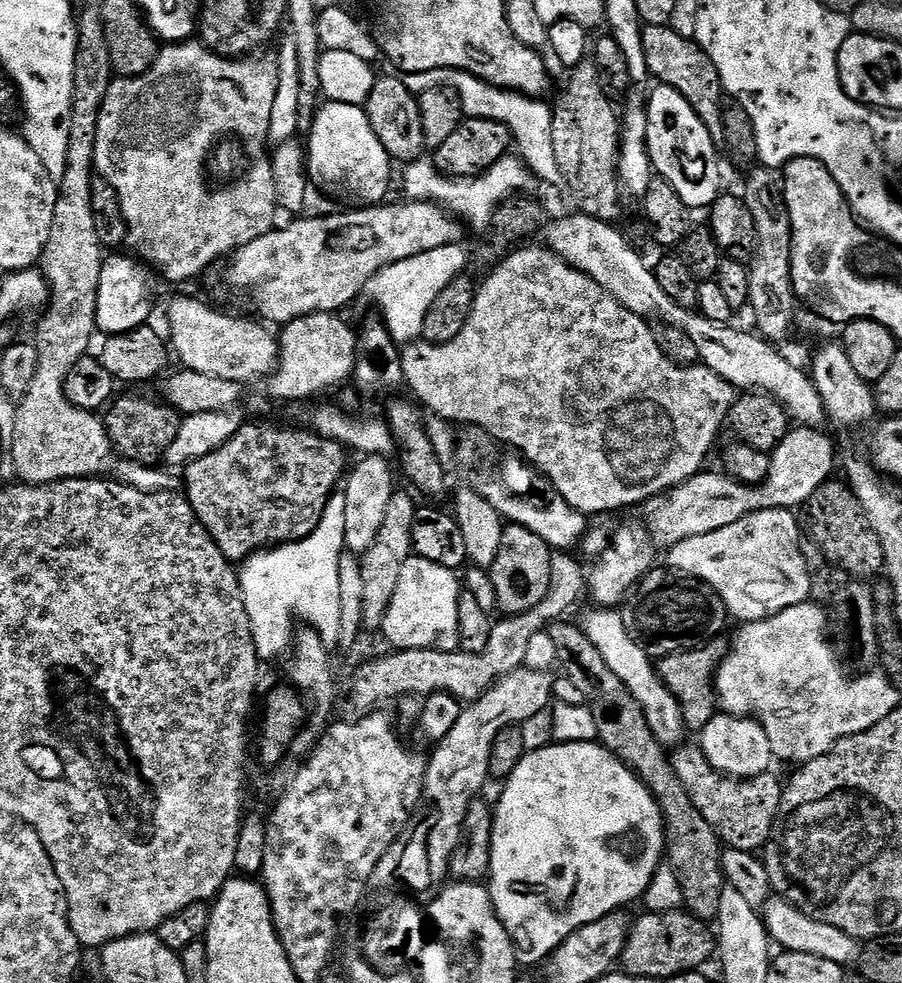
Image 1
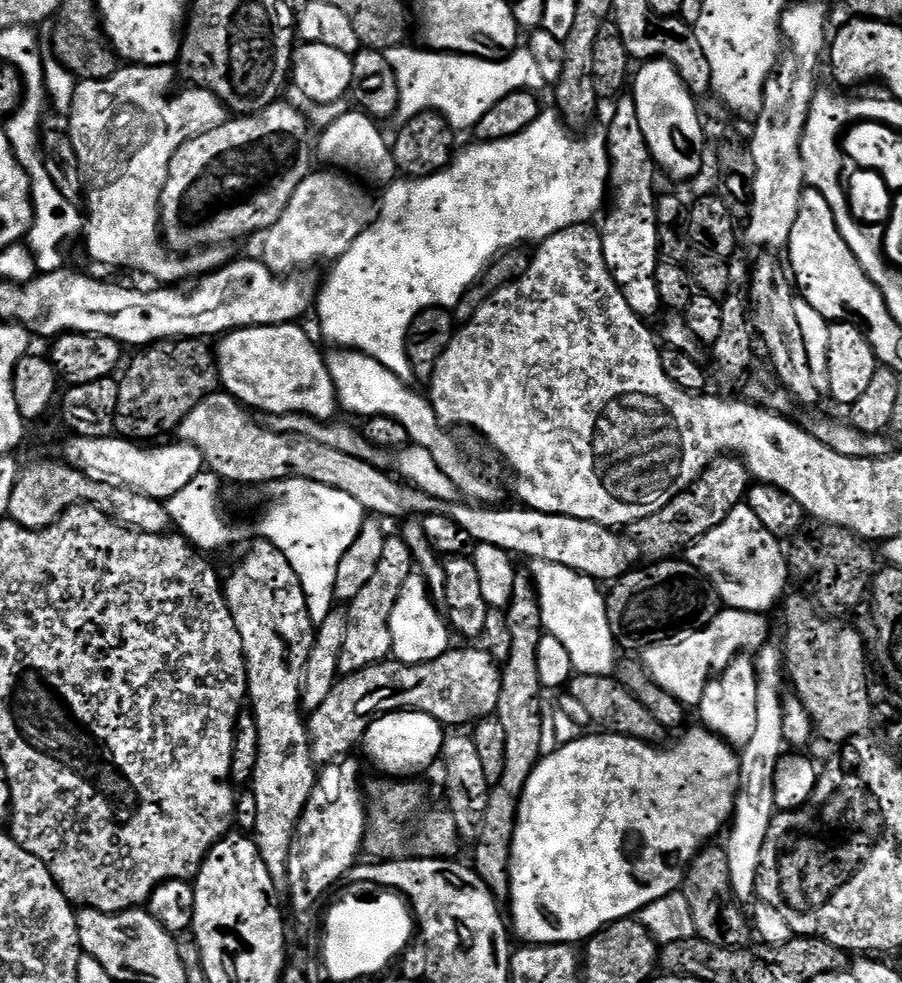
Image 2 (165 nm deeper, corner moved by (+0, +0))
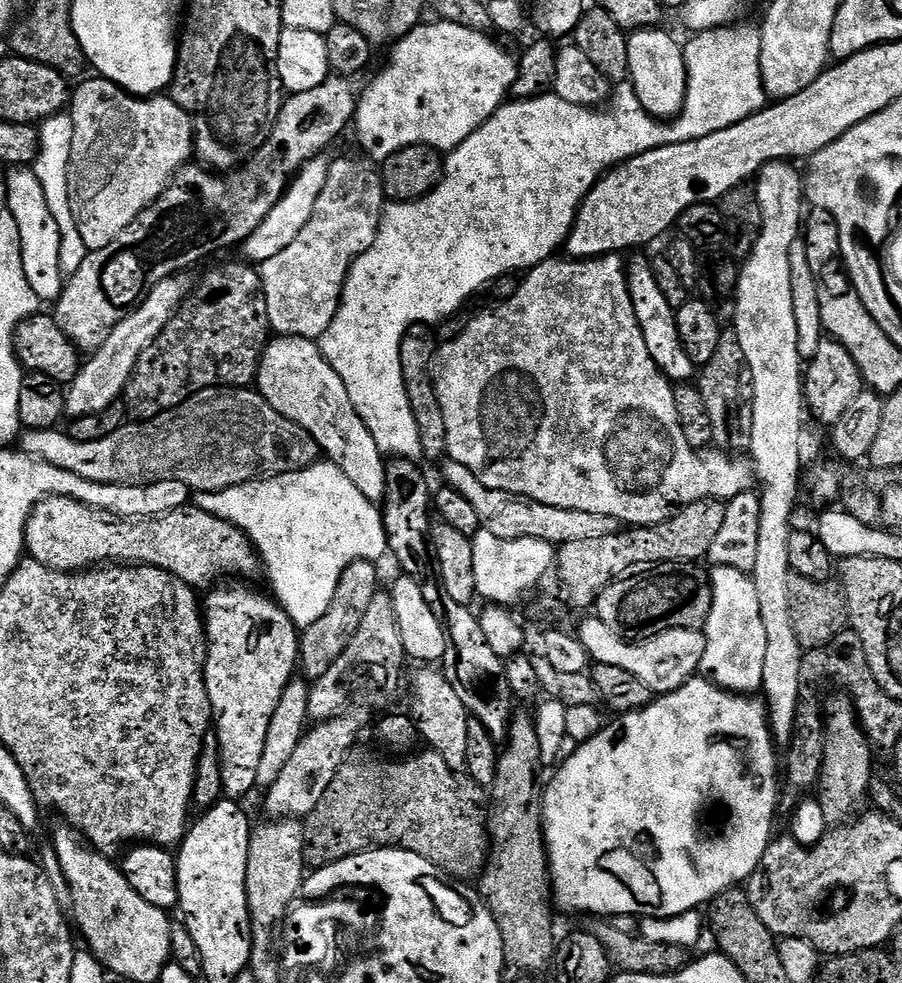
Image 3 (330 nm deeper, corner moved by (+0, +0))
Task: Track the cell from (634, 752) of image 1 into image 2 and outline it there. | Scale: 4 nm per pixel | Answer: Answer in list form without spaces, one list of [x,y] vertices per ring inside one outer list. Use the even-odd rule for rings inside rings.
[[[705,846],[692,860],[688,873],[684,875],[682,891],[686,902],[690,902],[690,915],[694,918],[696,935],[706,942],[714,942],[714,946],[727,948],[749,947],[753,939],[754,929],[750,923],[749,913],[745,905],[737,900],[734,886],[730,884],[730,862],[728,853],[723,847]]]

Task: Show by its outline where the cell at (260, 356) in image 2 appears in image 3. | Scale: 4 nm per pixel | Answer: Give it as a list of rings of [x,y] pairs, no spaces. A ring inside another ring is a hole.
[[[276,336],[269,339],[260,355],[256,371],[255,387],[282,418],[298,422],[318,442],[321,453],[336,464],[362,490],[362,494],[373,502],[383,501],[386,494],[386,456],[378,445],[366,423],[355,412],[350,397],[346,394],[346,382],[338,378],[338,370],[326,362],[317,341],[297,336]]]

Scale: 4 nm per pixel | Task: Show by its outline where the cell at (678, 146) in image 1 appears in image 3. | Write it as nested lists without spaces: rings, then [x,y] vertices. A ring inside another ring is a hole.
[[[649,26],[633,31],[629,35],[628,74],[638,94],[638,102],[642,102],[642,106],[650,115],[668,122],[682,110],[688,89],[688,75],[684,65],[684,50],[681,41],[676,41],[670,33],[659,32],[660,30],[659,27]]]

